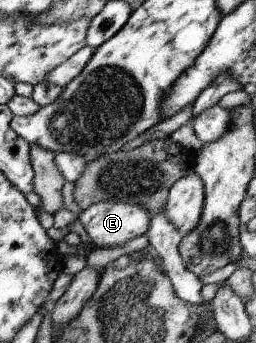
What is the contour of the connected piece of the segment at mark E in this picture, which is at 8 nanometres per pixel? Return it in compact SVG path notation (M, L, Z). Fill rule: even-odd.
M99 201L83 209L77 219L97 248L109 248L144 234L150 217L141 205Z

